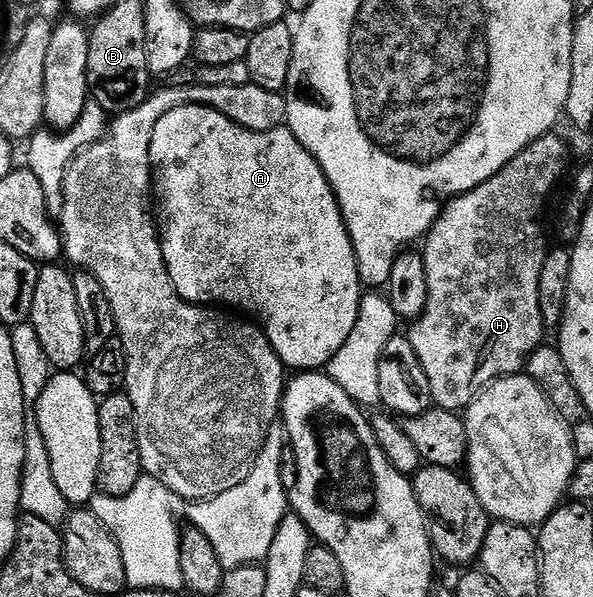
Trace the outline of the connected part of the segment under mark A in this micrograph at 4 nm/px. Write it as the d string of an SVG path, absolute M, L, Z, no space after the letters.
M187 104L170 110L154 126L154 134L150 142L150 162L152 163L154 204L158 209L160 243L164 246L166 270L170 274L170 282L174 282L174 290L178 290L180 297L183 300L189 300L191 304L223 306L225 309L235 310L251 318L263 328L270 346L278 354L285 369L323 369L330 362L330 358L334 358L334 354L342 350L342 342L350 338L350 330L354 330L354 322L358 322L362 285L358 274L356 251L352 245L344 215L338 206L334 190L322 166L318 166L314 154L310 154L310 150L306 150L302 142L294 138L294 134L287 126L255 132L238 126L230 118L218 114L218 110L203 108L201 104Z

